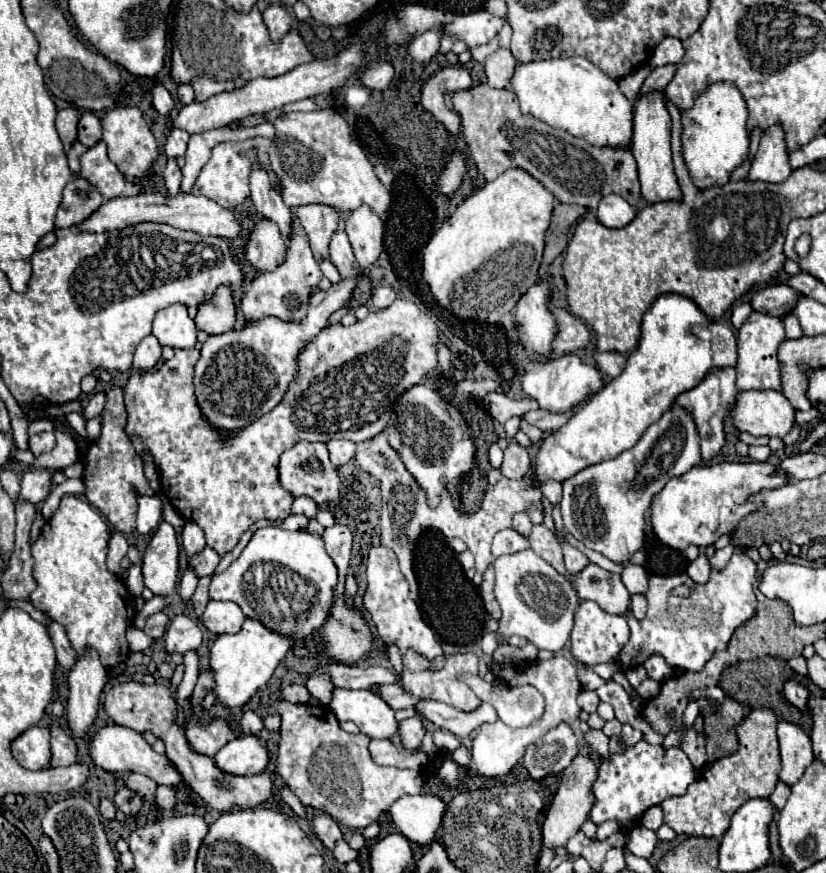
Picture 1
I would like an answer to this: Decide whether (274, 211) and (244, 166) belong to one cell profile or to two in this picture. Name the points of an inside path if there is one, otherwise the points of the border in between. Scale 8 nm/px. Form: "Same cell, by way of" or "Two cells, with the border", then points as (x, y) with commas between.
Two cells, with the border (251, 197), (249, 178), (252, 174), (254, 163)

